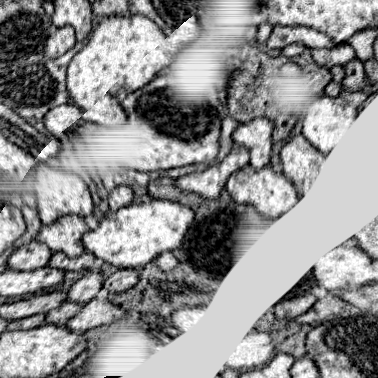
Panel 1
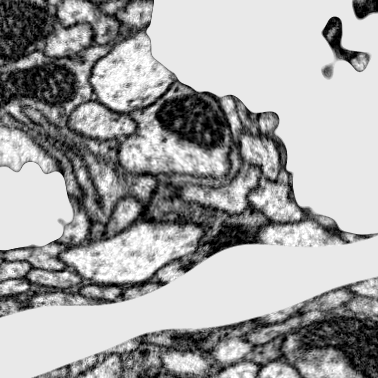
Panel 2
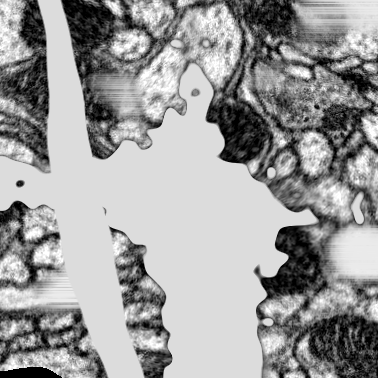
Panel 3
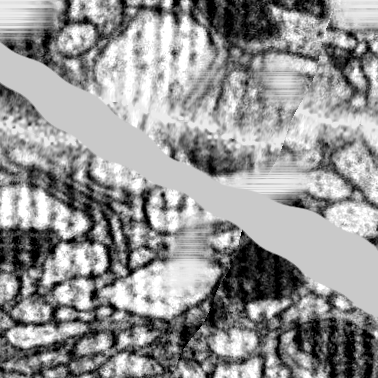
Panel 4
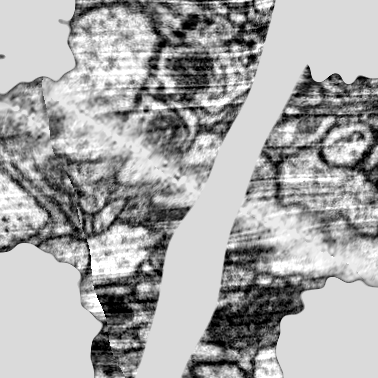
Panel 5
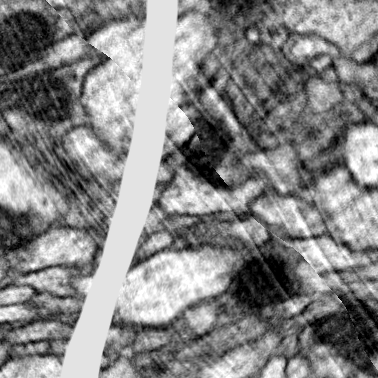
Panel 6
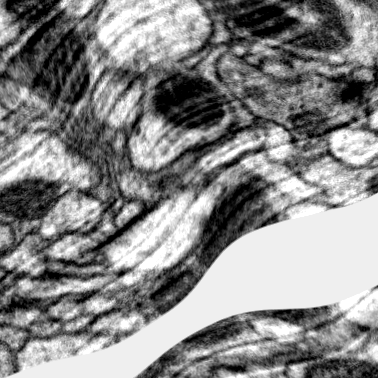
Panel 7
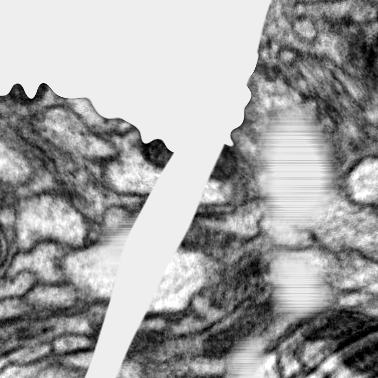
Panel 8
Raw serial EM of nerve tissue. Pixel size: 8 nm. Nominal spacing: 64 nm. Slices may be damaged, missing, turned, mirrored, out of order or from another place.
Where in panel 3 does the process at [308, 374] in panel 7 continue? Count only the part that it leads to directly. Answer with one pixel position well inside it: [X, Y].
[346, 363]

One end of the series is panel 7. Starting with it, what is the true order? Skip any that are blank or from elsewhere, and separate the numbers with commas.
7, 3, 4, 1, 6, 2, 8, 5

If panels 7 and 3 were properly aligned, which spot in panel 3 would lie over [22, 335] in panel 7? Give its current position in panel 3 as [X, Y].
[5, 345]

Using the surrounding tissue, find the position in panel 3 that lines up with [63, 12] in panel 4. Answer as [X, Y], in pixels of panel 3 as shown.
[114, 17]

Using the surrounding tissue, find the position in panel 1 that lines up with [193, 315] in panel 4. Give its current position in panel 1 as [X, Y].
[171, 261]

